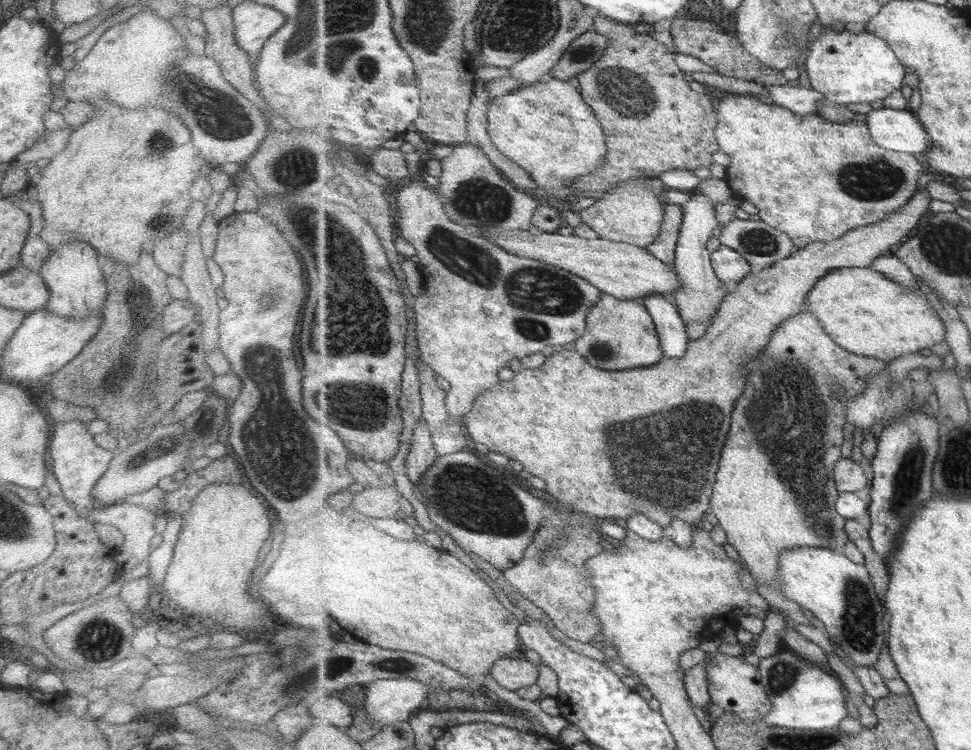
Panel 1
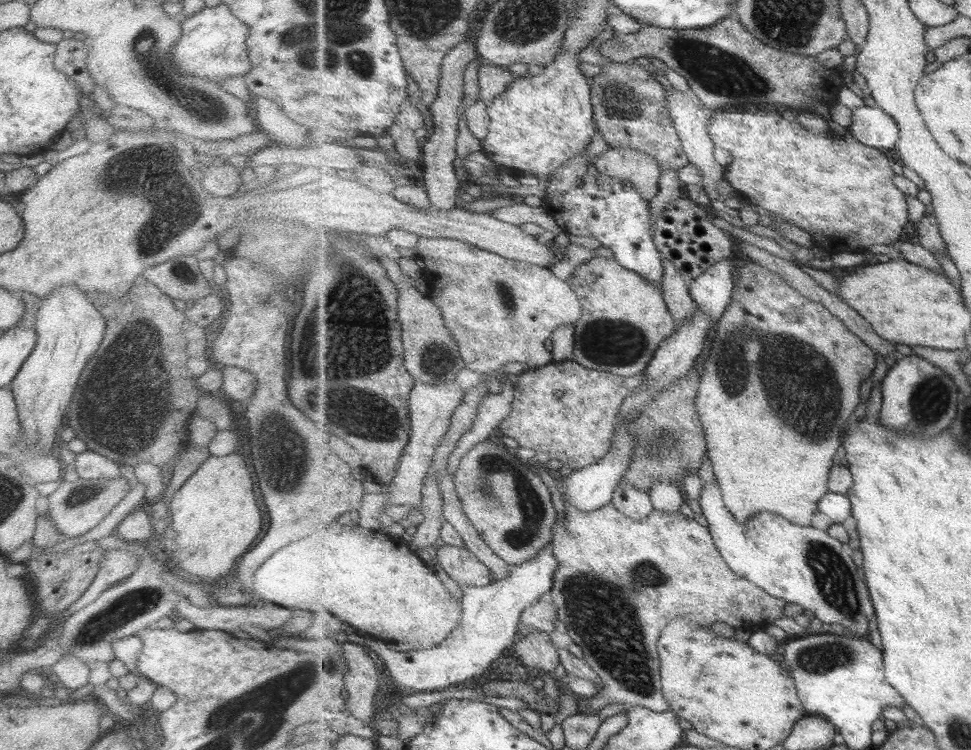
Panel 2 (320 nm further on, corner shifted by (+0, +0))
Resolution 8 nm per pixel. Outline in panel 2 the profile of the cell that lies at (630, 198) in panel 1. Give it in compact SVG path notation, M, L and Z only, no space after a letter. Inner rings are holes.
M613 147L596 156L594 166L601 174L631 181L647 200L660 193L663 170L657 159L646 152Z

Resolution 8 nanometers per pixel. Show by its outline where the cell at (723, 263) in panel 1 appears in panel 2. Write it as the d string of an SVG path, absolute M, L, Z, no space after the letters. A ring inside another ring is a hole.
M733 258L722 260L715 266L712 266L705 274L694 279L690 286L690 293L698 304L698 308L700 308L705 314L711 316L715 323L720 321L724 312L728 310L735 288L736 268L738 266L739 262L733 260Z

